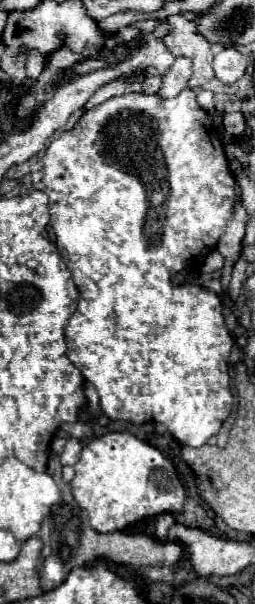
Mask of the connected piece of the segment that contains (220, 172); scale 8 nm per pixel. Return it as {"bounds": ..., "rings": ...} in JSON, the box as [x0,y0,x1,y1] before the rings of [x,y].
{"bounds":[33,88,236,446],"rings":[[[184,88],[174,98],[160,98],[158,94],[124,94],[110,98],[102,104],[98,104],[92,110],[86,110],[82,118],[76,122],[72,130],[62,132],[58,138],[50,142],[50,146],[33,158],[33,172],[43,172],[42,182],[46,186],[46,194],[50,198],[50,224],[56,234],[56,246],[66,262],[68,270],[72,272],[74,284],[80,290],[80,300],[76,312],[70,316],[66,324],[66,344],[68,344],[68,358],[72,364],[84,374],[84,378],[96,386],[100,396],[100,406],[104,414],[112,420],[126,420],[134,424],[142,422],[160,422],[168,428],[172,438],[186,446],[204,446],[210,436],[216,436],[220,432],[220,426],[228,420],[232,412],[234,396],[230,392],[230,376],[228,376],[228,356],[232,350],[232,338],[224,324],[222,316],[222,304],[220,298],[212,291],[197,285],[184,284],[175,286],[170,282],[172,272],[184,270],[188,264],[202,260],[210,250],[216,248],[226,222],[234,214],[234,202],[236,202],[236,180],[230,172],[228,158],[224,154],[224,146],[218,138],[213,127],[212,116],[200,108],[196,102],[196,94],[190,88]]]}

